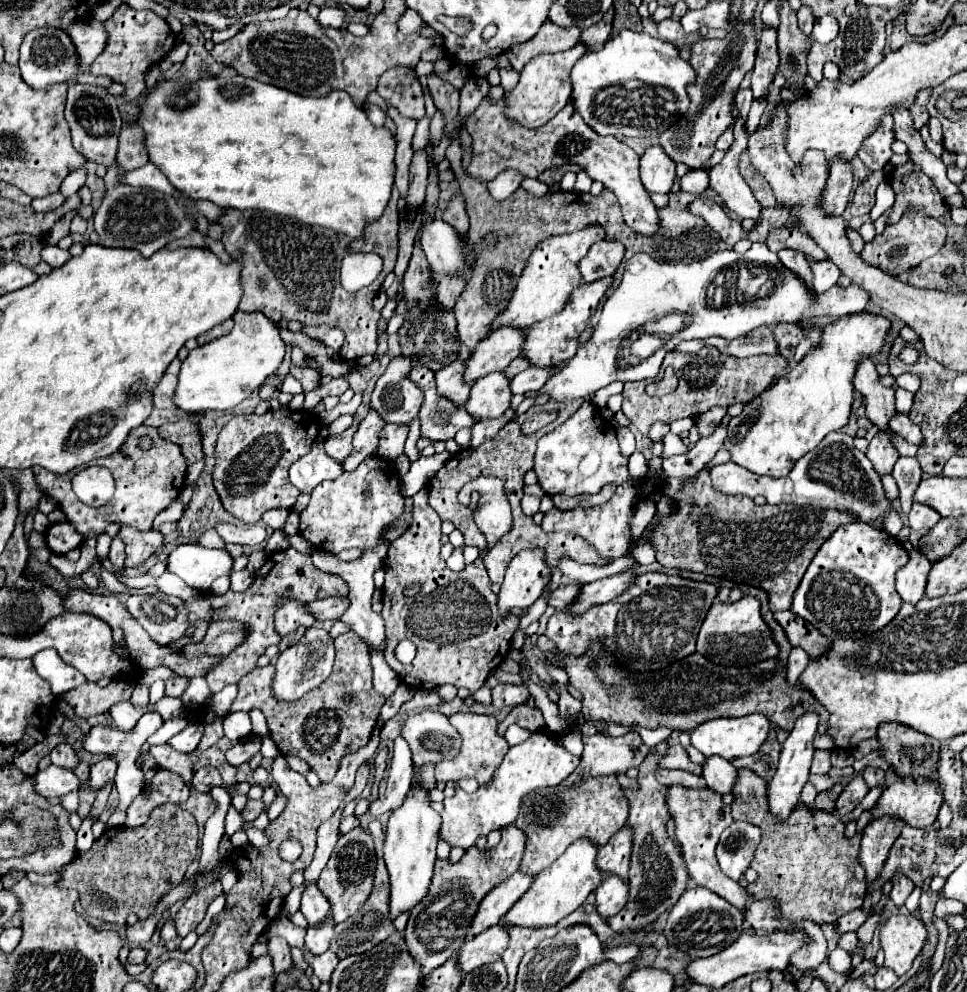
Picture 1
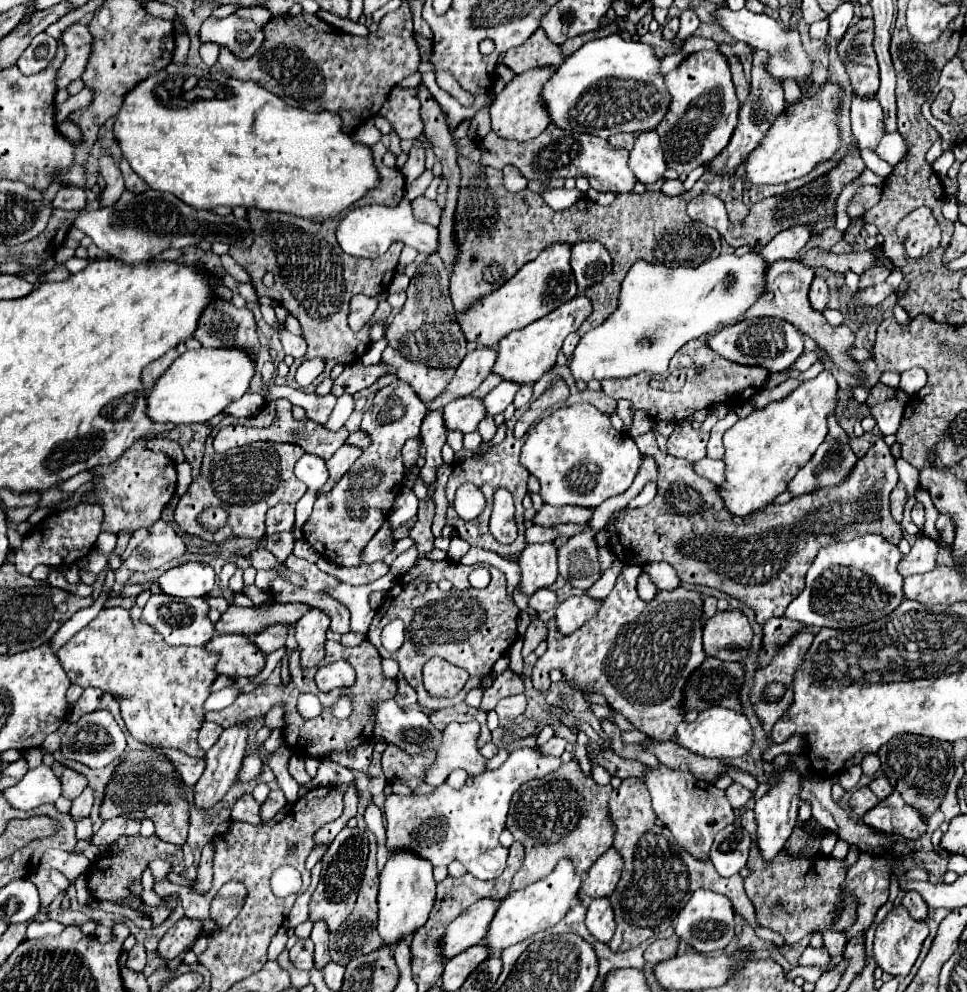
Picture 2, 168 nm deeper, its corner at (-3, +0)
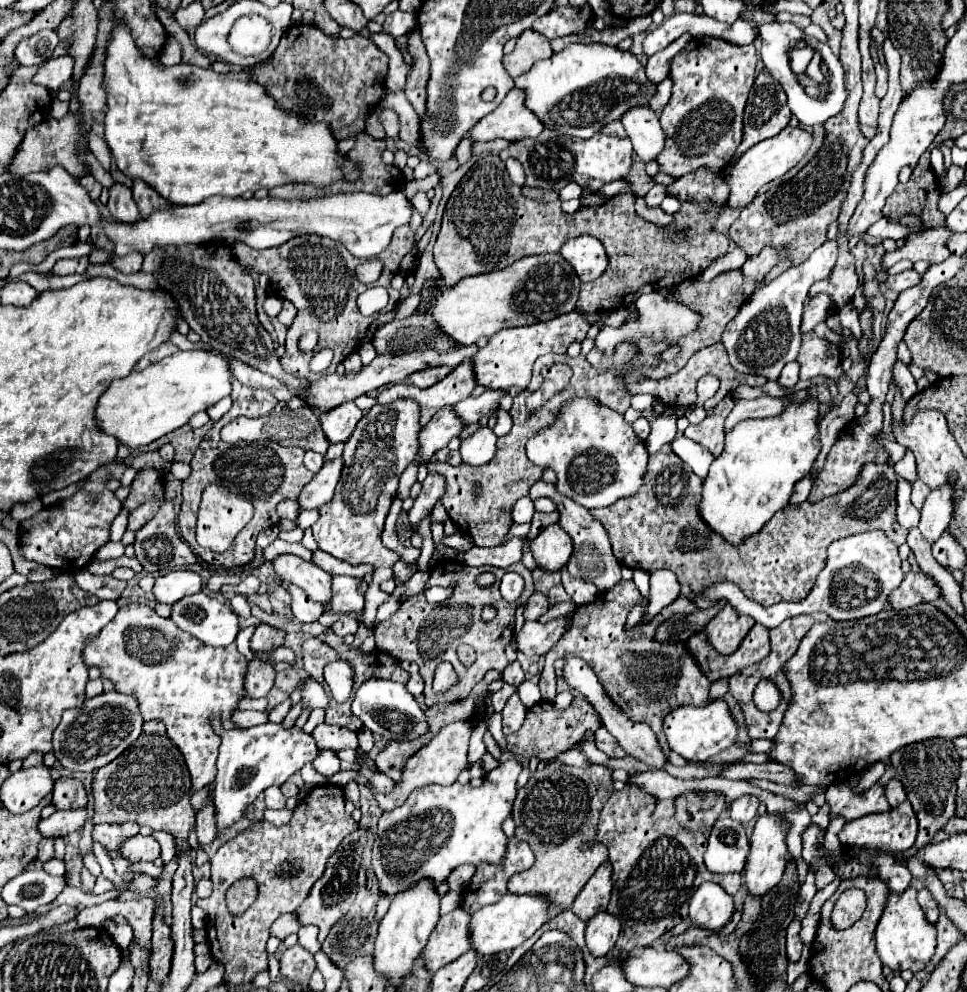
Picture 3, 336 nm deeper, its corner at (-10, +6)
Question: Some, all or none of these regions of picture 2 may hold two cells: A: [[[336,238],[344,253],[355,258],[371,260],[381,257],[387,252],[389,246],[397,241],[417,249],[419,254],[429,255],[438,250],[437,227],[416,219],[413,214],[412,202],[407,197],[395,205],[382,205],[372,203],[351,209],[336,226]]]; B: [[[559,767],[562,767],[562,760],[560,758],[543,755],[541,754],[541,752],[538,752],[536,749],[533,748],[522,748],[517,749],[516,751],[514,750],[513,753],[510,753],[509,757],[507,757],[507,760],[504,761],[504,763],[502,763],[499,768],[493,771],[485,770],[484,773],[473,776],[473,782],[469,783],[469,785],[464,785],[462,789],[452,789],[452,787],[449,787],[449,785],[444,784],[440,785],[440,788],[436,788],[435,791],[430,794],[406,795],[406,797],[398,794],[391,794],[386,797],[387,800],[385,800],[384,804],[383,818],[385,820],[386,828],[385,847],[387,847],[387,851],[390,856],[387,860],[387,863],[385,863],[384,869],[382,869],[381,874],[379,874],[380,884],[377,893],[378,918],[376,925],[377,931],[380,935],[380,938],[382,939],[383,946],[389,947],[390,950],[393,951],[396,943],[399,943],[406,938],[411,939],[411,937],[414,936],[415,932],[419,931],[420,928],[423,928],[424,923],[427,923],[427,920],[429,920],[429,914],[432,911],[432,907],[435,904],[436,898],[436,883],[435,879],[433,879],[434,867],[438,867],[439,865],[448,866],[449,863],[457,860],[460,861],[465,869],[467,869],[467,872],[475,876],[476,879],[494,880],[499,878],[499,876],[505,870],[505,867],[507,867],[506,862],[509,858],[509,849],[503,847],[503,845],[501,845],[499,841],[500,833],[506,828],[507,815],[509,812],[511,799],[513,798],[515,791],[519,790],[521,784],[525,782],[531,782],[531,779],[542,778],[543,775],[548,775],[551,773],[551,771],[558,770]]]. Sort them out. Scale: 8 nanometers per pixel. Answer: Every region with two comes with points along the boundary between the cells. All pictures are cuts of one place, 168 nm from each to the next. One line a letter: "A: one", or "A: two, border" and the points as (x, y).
A: one
B: two, border (390, 854), (397, 850), (406, 849), (426, 859), (433, 867)

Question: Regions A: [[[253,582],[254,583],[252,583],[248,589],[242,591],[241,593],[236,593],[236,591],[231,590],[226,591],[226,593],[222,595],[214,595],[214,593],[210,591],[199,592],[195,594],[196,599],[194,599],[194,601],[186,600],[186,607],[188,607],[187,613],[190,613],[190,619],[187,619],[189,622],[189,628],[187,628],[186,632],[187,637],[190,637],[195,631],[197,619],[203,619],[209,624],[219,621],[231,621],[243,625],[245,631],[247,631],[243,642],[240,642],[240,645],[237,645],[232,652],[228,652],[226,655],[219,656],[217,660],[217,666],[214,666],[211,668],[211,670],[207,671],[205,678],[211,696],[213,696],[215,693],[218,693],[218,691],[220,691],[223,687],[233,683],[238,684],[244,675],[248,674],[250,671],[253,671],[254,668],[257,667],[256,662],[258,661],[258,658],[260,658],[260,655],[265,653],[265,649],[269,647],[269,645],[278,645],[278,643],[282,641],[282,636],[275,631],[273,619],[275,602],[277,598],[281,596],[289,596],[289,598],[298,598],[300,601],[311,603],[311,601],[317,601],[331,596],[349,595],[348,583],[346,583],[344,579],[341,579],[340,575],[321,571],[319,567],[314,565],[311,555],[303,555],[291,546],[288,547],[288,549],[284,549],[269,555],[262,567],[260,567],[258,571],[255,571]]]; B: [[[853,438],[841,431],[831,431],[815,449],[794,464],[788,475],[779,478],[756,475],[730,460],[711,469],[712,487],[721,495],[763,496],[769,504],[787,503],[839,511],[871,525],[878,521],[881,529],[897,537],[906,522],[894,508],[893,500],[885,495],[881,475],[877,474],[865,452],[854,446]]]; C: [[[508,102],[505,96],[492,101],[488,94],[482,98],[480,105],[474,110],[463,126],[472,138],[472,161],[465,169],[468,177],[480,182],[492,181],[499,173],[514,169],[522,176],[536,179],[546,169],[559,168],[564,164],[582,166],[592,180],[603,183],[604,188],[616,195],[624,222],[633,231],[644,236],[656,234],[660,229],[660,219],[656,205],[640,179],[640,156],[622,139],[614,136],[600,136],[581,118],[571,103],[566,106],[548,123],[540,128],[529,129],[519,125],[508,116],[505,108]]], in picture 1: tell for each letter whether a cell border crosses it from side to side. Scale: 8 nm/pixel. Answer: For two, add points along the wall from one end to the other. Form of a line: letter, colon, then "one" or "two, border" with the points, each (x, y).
A: one
B: one
C: one

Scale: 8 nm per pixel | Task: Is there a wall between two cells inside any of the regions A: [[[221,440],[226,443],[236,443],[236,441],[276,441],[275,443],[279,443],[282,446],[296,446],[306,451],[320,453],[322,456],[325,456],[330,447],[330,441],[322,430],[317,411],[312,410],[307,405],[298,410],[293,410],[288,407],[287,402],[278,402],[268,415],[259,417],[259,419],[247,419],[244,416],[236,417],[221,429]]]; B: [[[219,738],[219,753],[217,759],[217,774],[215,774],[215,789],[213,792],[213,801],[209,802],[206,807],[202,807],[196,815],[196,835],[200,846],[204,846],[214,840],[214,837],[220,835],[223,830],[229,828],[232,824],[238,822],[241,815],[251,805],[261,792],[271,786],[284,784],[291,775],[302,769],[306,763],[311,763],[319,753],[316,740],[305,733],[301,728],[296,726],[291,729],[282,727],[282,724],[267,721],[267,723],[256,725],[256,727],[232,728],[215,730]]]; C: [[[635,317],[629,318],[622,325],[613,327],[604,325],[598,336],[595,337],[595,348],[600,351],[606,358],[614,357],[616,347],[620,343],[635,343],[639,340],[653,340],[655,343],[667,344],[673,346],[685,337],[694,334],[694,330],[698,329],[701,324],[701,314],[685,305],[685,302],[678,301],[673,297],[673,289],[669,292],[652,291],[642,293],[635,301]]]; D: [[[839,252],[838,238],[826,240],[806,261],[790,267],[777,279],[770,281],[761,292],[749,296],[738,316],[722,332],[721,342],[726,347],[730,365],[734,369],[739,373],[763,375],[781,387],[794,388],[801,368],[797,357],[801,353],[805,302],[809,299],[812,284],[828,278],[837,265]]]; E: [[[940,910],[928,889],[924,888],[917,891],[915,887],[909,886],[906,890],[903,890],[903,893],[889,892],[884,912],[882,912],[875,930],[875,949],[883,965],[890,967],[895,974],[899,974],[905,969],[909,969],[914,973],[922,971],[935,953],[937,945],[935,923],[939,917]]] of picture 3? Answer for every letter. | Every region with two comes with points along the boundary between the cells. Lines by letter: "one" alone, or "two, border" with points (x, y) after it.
A: one
B: two, border (212, 801), (213, 807), (216, 810), (215, 824), (218, 834)
C: one
D: two, border (796, 360), (791, 360), (781, 370), (777, 381)
E: two, border (917, 891), (916, 900), (919, 907), (923, 914), (934, 924)

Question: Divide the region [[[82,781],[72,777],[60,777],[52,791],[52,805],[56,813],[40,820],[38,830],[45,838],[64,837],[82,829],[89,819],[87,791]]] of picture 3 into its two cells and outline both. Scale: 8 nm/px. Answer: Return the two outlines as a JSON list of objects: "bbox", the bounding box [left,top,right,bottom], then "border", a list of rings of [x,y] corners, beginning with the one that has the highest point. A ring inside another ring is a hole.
[{"bbox":[52,777,88,810],"border":[[[60,777],[52,791],[52,805],[56,810],[85,807],[88,803],[87,791],[82,781],[72,777]]]},{"bbox":[38,807,89,838],"border":[[[85,807],[66,810],[56,810],[48,819],[40,820],[38,830],[45,838],[64,837],[68,833],[82,829],[89,819],[88,809]]]}]

